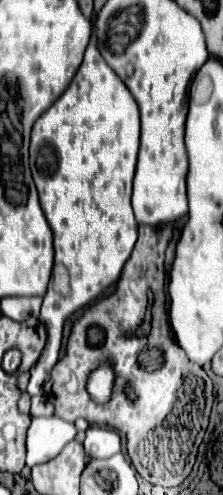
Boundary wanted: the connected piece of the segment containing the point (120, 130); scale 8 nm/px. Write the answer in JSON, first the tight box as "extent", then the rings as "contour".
{"extent":[27,27,139,395],"contour":[[[95,27],[91,33],[91,41],[85,51],[85,59],[75,73],[73,81],[65,89],[65,93],[35,121],[31,133],[31,147],[29,147],[29,161],[33,181],[39,191],[43,213],[49,221],[49,227],[55,235],[55,261],[65,265],[71,277],[71,293],[59,295],[55,293],[53,285],[43,297],[39,321],[47,329],[47,345],[31,367],[31,379],[27,385],[29,395],[39,395],[43,391],[43,383],[49,379],[53,365],[57,363],[59,349],[61,349],[61,331],[67,317],[71,317],[77,309],[89,305],[105,289],[109,289],[117,279],[131,255],[131,249],[137,241],[137,221],[131,211],[131,183],[137,165],[137,151],[139,151],[139,109],[137,101],[125,87],[125,83],[115,75],[115,71],[105,63],[97,49],[97,35]]]}

